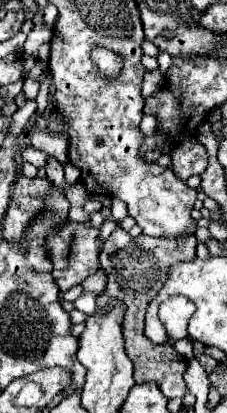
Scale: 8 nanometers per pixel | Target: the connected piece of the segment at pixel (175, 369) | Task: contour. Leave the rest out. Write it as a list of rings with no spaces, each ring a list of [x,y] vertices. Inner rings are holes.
[[[120,227],[104,241],[102,253],[100,253],[100,269],[106,273],[108,283],[106,289],[98,295],[96,303],[98,307],[108,313],[112,309],[112,301],[122,301],[126,305],[126,313],[122,319],[122,333],[124,333],[124,343],[126,343],[126,353],[134,365],[134,380],[136,384],[149,381],[158,383],[160,391],[168,397],[184,397],[188,393],[188,387],[182,379],[188,361],[178,355],[171,344],[156,345],[146,339],[144,335],[144,315],[158,293],[162,289],[164,281],[168,279],[168,271],[174,263],[180,261],[192,261],[196,257],[196,237],[194,235],[184,235],[180,239],[160,239],[160,237],[130,237],[126,231]],[[136,245],[140,249],[136,249]]]

